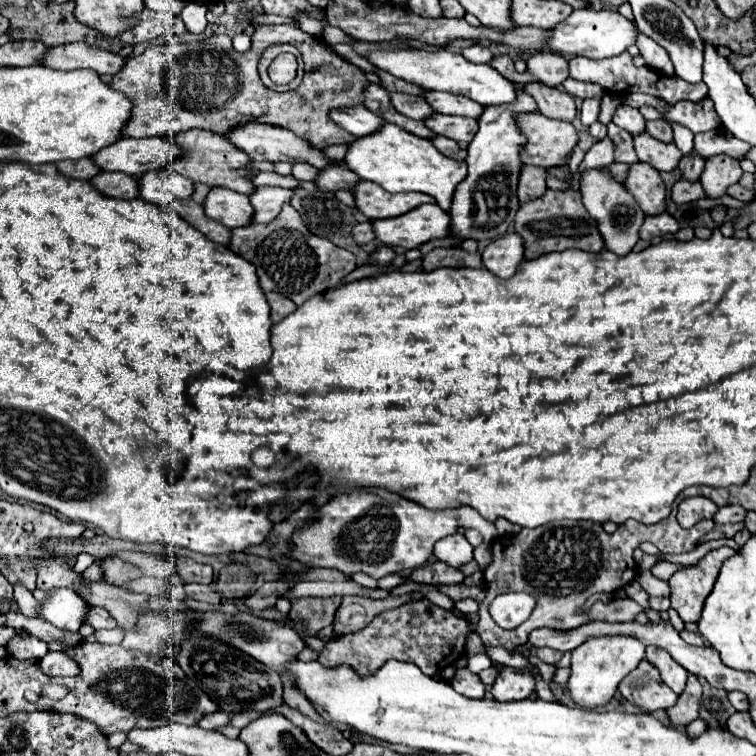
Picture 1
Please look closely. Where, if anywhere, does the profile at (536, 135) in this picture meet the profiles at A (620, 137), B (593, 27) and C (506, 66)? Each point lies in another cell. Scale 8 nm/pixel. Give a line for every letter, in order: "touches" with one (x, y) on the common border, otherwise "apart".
A: apart
B: apart
C: apart

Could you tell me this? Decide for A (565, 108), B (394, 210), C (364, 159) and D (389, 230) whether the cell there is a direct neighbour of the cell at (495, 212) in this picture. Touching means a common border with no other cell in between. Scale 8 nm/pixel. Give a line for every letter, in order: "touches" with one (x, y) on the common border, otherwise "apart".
A: touches (532, 96)
B: apart
C: touches (459, 184)
D: touches (450, 223)

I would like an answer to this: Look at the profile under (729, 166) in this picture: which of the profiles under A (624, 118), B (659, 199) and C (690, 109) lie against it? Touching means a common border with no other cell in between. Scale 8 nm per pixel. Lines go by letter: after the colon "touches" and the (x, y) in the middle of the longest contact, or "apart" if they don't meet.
A: apart
B: apart
C: apart

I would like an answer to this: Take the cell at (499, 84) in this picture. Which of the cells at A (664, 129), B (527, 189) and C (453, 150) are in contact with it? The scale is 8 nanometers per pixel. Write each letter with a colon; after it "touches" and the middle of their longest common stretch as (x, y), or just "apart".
A: apart
B: apart
C: apart

